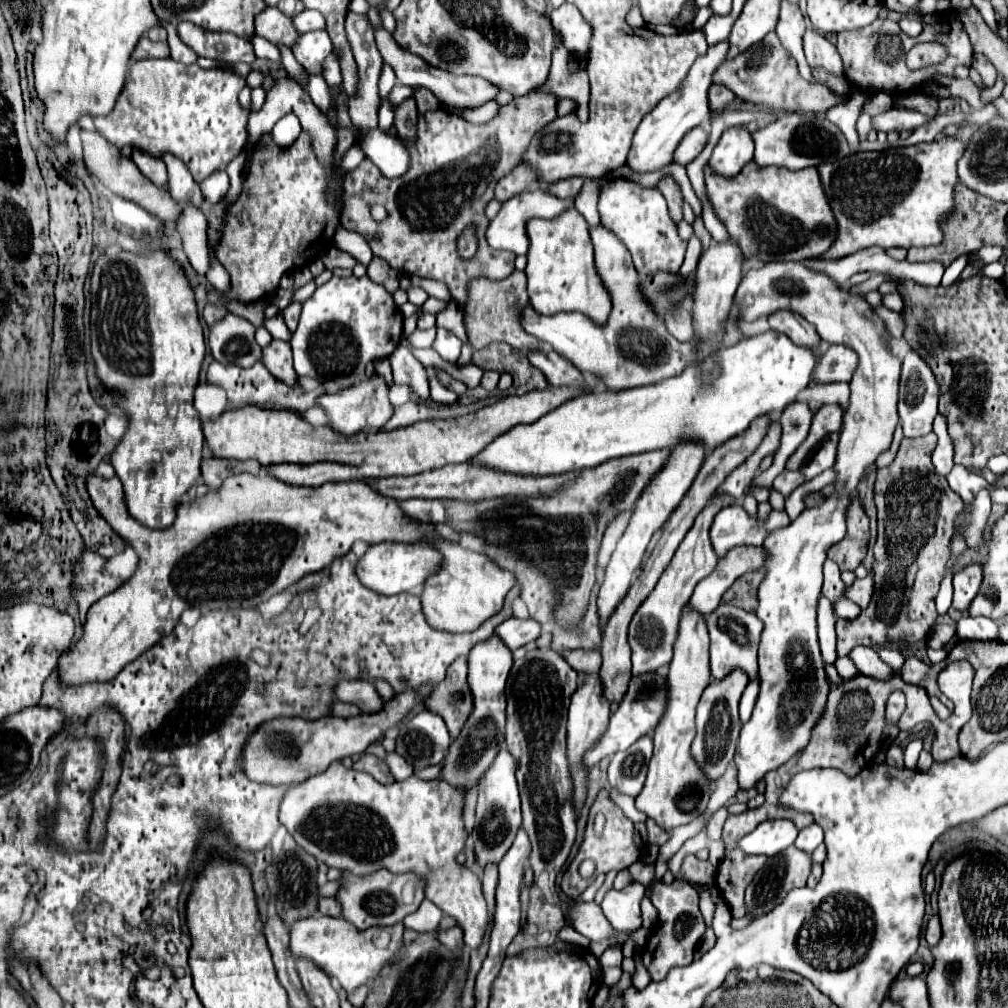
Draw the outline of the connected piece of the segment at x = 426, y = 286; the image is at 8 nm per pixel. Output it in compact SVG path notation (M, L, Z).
M411 276L411 284L420 286L429 296L433 296L442 301L449 301L452 298L447 286L440 281Z

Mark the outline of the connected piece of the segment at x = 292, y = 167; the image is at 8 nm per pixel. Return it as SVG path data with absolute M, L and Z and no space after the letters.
M305 131L289 149L281 149L269 139L267 147L253 155L247 179L243 183L243 191L237 203L231 205L227 211L223 239L217 247L217 257L231 277L229 291L221 295L225 303L229 301L253 303L273 295L285 273L311 265L315 259L323 257L333 247L333 235L339 225L339 217L337 211L325 199L327 181L329 181L327 169L317 163L311 151L309 135Z

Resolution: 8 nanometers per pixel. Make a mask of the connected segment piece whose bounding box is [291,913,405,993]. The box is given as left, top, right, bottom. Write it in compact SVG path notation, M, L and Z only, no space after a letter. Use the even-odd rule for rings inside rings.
M317 913L315 917L301 919L291 929L291 953L293 957L313 959L327 975L335 977L339 985L351 993L359 985L371 985L379 975L383 965L401 949L403 943L403 923L391 927L369 927L359 931L345 919L335 919ZM385 931L389 933L389 945L385 947Z

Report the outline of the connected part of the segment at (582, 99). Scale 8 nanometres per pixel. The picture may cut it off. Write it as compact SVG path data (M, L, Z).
M559 43L553 53L553 67L550 68L549 76L540 90L554 94L557 99L573 99L581 107L581 113L577 114L579 120L586 122L589 116L589 77L585 69L581 73L569 73L567 69L567 53L565 47Z

